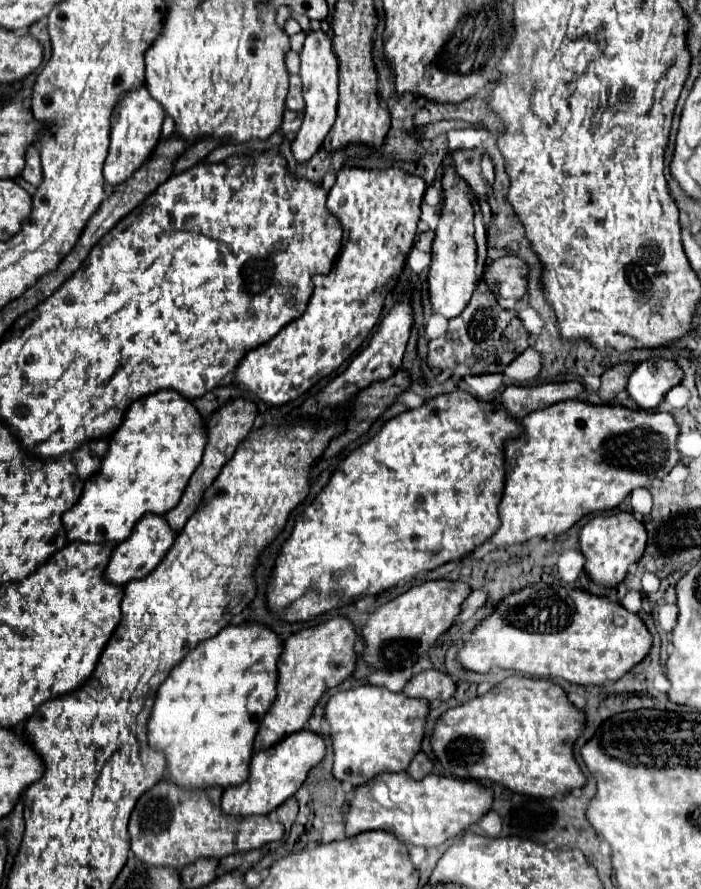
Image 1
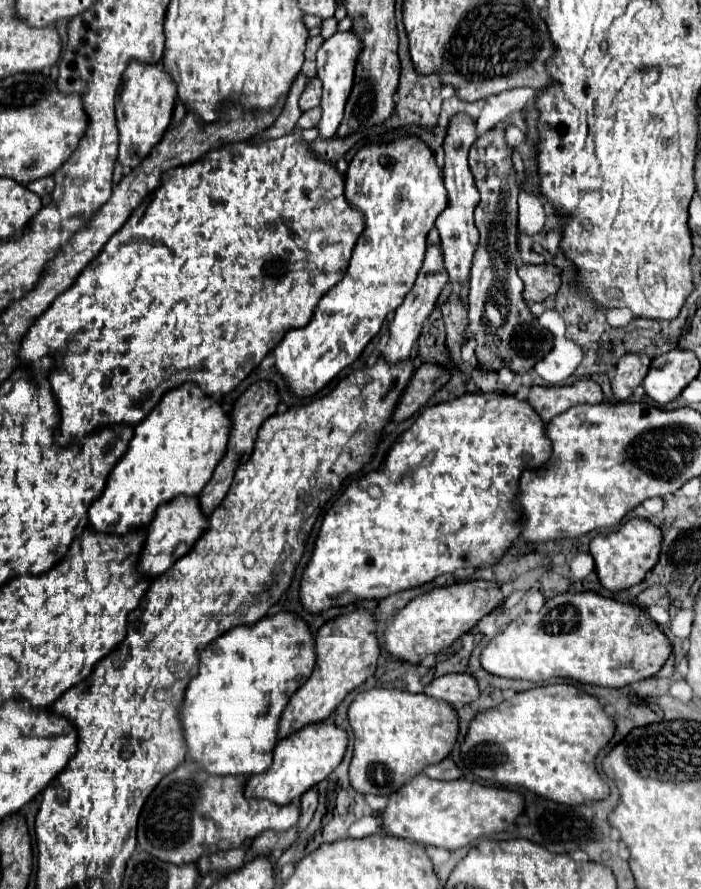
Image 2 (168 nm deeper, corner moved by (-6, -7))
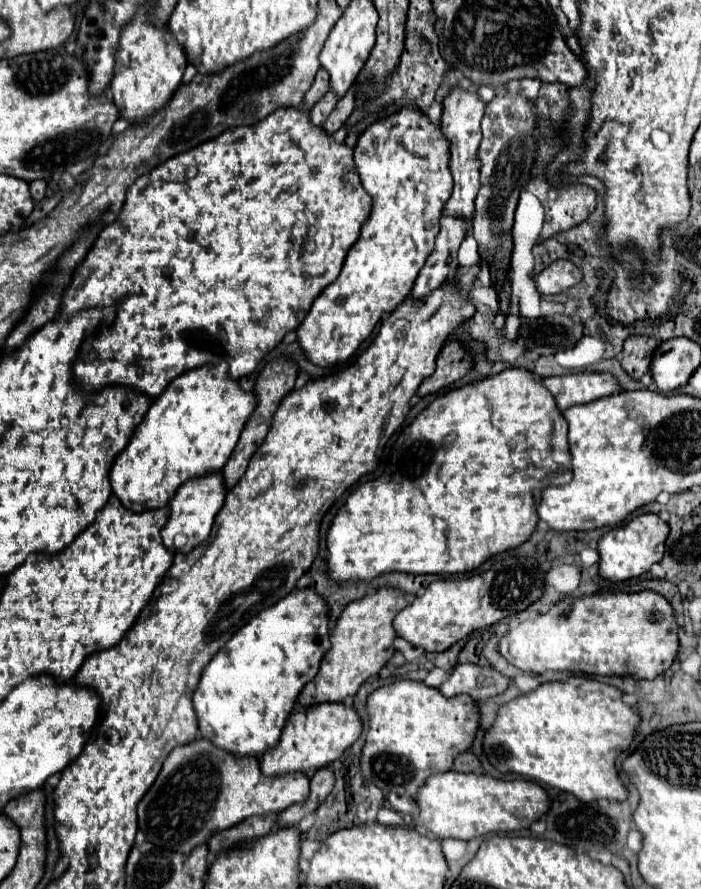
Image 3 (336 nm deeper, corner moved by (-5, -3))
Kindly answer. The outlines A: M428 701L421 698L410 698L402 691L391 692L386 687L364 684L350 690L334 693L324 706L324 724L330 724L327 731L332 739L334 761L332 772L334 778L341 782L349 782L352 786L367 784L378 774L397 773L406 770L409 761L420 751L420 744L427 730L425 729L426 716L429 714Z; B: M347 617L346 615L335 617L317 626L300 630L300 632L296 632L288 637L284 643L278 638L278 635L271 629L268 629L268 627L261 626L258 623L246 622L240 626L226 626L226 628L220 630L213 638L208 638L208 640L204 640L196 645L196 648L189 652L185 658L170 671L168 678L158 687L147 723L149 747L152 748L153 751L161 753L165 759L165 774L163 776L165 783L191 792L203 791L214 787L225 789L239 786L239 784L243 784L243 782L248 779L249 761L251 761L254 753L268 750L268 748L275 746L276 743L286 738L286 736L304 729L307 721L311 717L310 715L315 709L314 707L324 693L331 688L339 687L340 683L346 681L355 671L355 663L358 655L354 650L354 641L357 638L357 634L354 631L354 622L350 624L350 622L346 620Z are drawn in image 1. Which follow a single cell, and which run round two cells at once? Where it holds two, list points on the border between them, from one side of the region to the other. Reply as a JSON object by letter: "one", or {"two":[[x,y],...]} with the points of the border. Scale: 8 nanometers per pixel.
{"A":"one","B":{"two":[[283,643],[276,660],[275,697],[260,718],[252,741],[254,752]]}}

